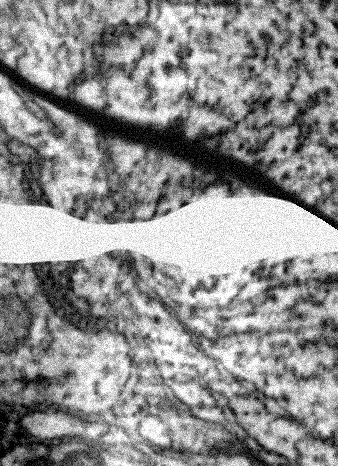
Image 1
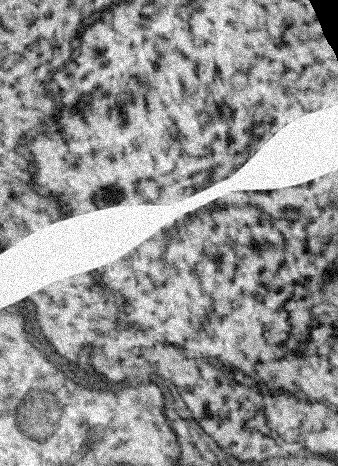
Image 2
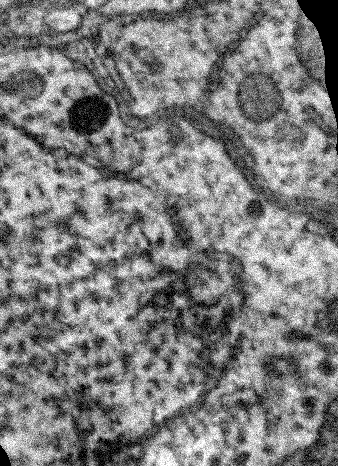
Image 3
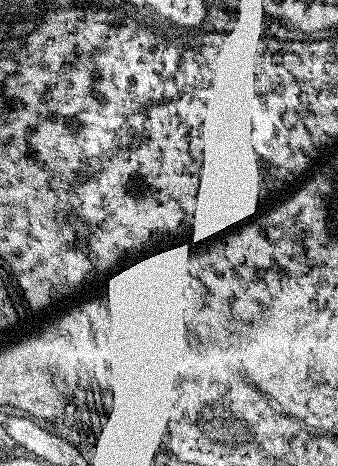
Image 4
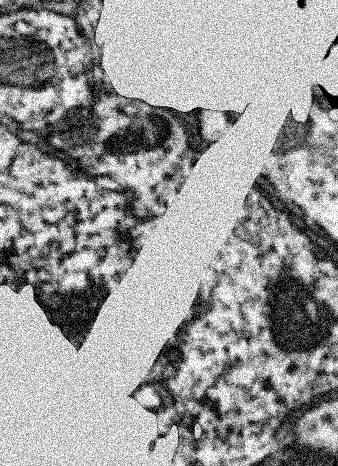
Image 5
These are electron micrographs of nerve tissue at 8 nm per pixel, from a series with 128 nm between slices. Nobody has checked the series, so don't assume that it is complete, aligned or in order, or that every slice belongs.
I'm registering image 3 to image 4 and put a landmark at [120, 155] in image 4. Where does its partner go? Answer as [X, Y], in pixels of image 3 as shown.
[201, 343]

